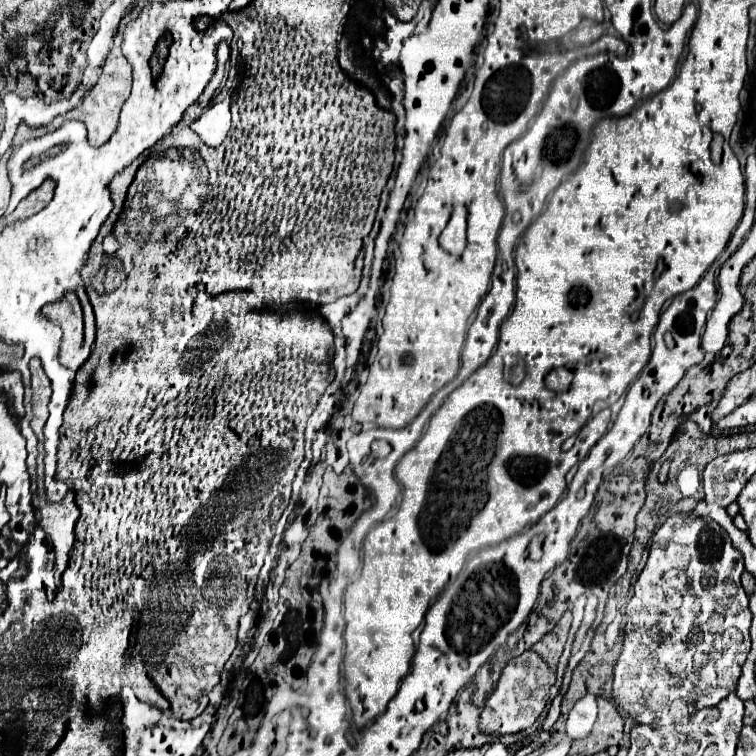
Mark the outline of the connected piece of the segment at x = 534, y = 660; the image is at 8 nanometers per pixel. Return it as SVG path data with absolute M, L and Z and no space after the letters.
M528 649L522 655L510 659L508 665L504 667L502 675L500 675L500 681L498 681L496 689L492 691L492 695L486 701L486 707L482 711L480 729L486 735L502 737L502 735L518 733L518 731L528 729L530 725L534 725L534 721L540 717L540 713L546 707L550 687L552 687L552 675L556 675L556 673L532 649Z

